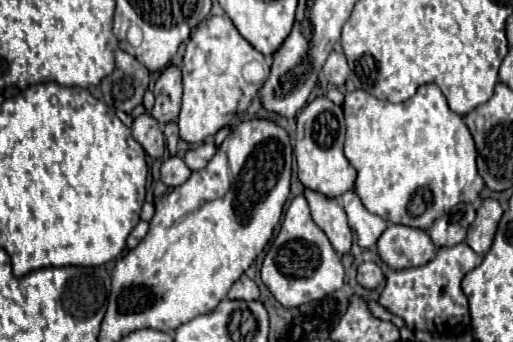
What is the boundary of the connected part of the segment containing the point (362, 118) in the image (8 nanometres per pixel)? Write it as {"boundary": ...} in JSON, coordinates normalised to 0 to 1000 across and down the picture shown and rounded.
{"boundary":[[[823,249],[811,278],[788,301],[741,295],[717,266],[674,272],[674,465],[698,500],[694,564],[710,605],[752,640],[756,652],[780,652],[815,670],[838,670],[838,658],[893,594],[920,594],[943,553],[943,529],[928,500],[928,430],[924,406],[897,336],[889,336],[862,266],[846,249]]]}

